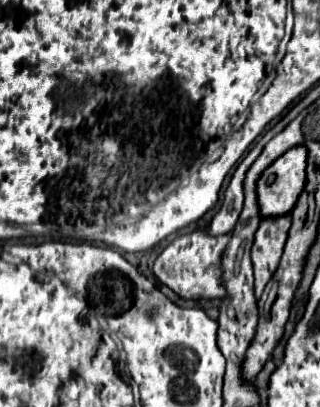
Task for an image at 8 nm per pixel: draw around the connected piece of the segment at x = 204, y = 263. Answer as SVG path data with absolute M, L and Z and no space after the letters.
M194 231L174 239L154 261L154 273L170 287L176 295L184 299L222 299L224 287L220 283L220 253L228 245L230 233L224 237L208 237L206 231Z

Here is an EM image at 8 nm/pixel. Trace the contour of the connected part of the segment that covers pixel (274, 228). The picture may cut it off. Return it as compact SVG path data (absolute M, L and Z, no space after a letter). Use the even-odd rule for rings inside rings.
M282 215L280 219L272 219L272 223L260 223L254 245L252 245L252 267L254 267L254 293L256 299L260 299L268 279L278 267L284 239L288 237L288 223L290 215Z

